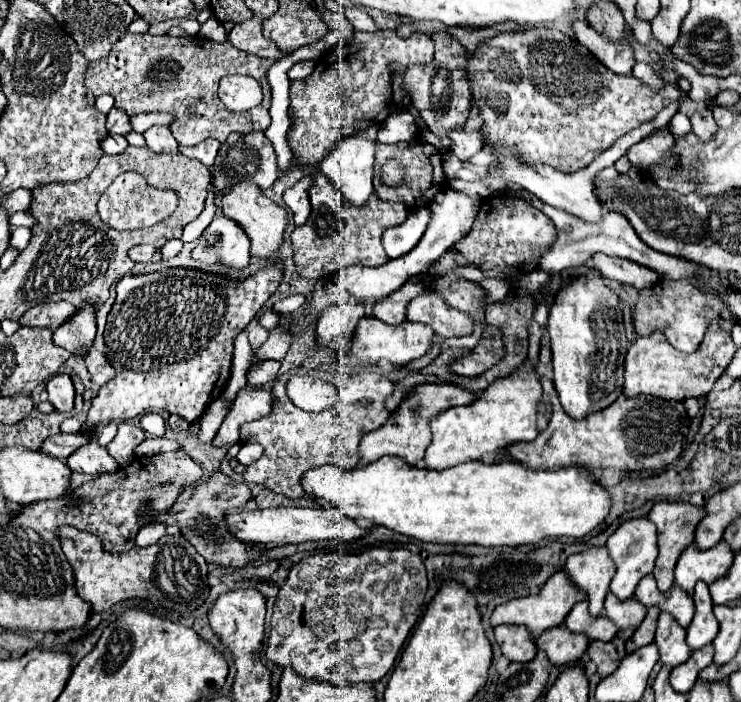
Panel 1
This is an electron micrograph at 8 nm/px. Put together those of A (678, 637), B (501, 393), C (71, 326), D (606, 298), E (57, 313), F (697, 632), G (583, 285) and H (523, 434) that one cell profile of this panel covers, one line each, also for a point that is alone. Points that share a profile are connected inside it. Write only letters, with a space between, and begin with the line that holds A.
A
B H
C
D G
E
F

